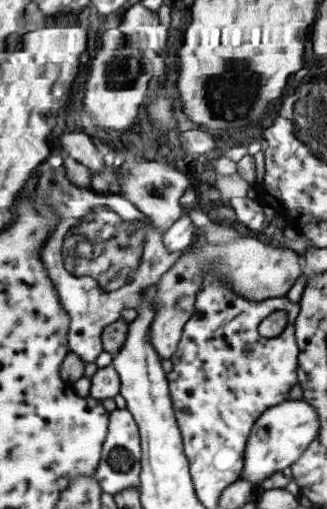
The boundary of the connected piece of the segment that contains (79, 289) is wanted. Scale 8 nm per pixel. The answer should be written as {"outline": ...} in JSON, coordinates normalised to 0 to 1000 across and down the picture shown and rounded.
{"outline":[[[193,324],[168,330],[131,328],[119,338],[128,338],[128,350],[110,373],[104,409],[128,424],[153,424],[153,413],[177,424],[177,440],[135,483],[135,523],[147,530],[153,550],[165,554],[190,601],[208,609],[220,625],[211,652],[217,690],[239,694],[263,713],[294,711],[294,703],[321,688],[318,646],[373,625],[373,609],[428,603],[440,572],[486,558],[502,536],[544,515],[557,495],[520,495],[502,481],[486,454],[453,436],[446,420],[428,417],[428,411],[370,381],[346,379],[324,385],[281,371],[245,369],[208,352],[205,334]]]}

